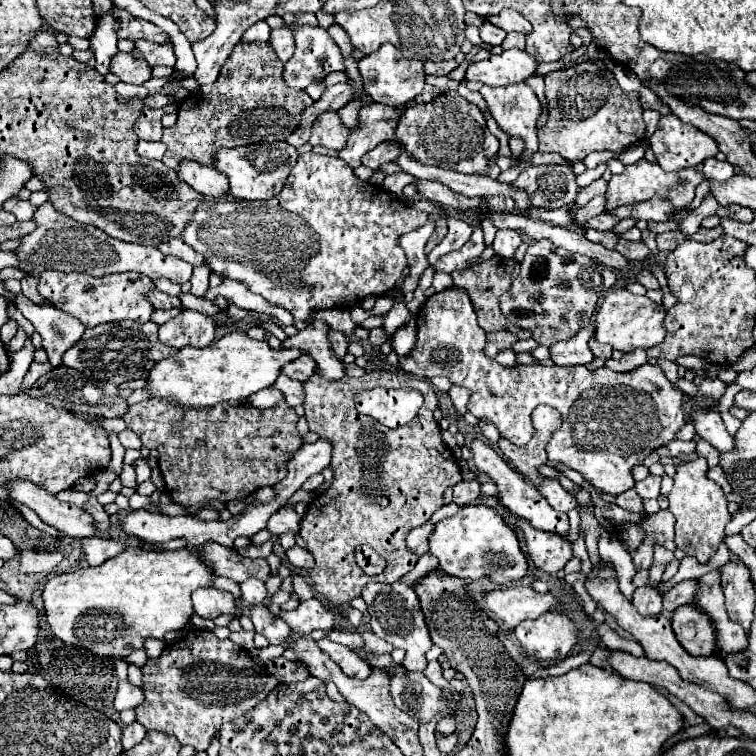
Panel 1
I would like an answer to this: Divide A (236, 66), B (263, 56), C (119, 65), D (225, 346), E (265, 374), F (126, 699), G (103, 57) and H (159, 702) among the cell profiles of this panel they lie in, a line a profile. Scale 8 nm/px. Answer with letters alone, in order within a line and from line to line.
A B
C
D E
F
G
H

